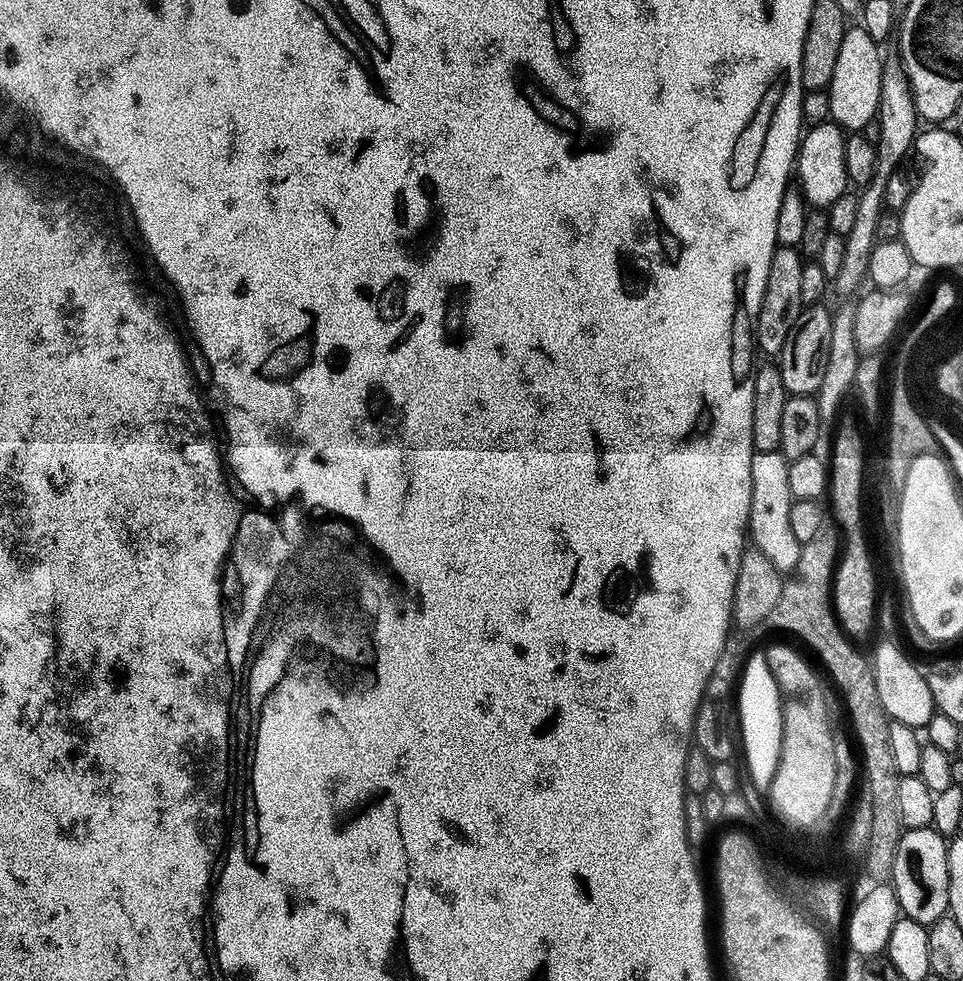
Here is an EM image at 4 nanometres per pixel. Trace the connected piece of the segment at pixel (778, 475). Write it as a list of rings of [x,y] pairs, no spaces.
[[[753,451],[750,478],[752,479],[752,497],[750,498],[750,518],[748,532],[751,543],[770,558],[781,574],[791,573],[798,562],[802,545],[794,538],[794,529],[790,526],[790,482],[787,481],[789,460],[781,452]]]

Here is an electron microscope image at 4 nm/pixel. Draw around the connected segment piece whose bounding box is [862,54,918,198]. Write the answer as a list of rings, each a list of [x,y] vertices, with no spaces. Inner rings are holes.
[[[885,55],[882,66],[882,86],[880,87],[880,110],[878,123],[880,133],[874,142],[876,145],[876,161],[874,162],[874,178],[862,189],[863,195],[884,196],[886,182],[890,182],[890,174],[894,174],[901,167],[900,163],[907,158],[908,152],[913,151],[918,135],[918,117],[914,98],[910,90],[910,82],[906,78],[904,68],[900,65],[899,55]]]

